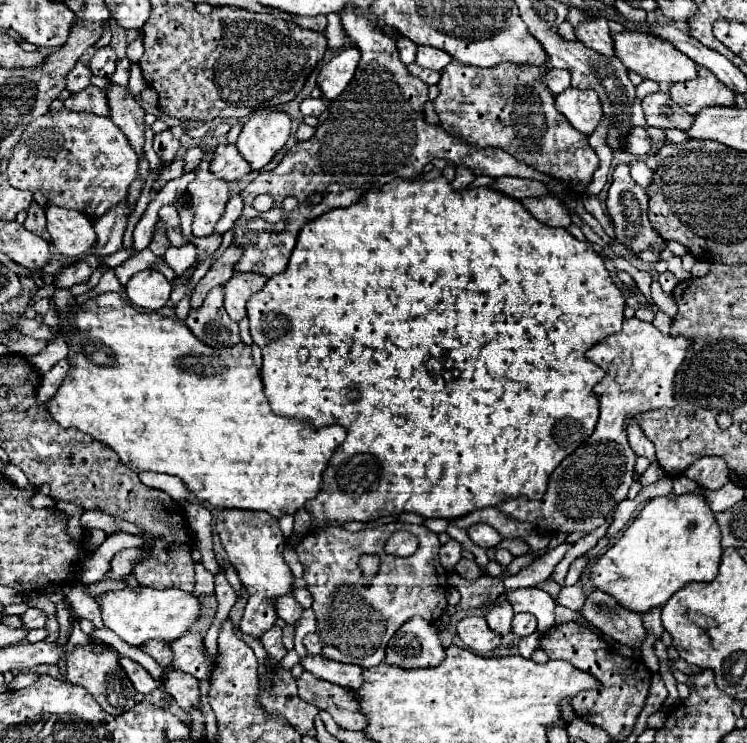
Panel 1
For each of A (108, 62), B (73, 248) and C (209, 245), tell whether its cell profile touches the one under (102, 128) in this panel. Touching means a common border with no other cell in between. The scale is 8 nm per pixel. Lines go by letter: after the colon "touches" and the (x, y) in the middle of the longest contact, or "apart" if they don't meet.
A: apart
B: touches (70, 208)
C: apart

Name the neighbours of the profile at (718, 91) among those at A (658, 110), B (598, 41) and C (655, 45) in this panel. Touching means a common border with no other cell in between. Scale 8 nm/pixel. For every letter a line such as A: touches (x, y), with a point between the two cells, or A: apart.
A: touches (679, 105)
B: apart
C: touches (688, 80)

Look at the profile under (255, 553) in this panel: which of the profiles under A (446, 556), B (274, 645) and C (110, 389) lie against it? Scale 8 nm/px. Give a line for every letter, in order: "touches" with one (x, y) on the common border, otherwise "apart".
A: apart
B: touches (265, 631)
C: touches (251, 509)

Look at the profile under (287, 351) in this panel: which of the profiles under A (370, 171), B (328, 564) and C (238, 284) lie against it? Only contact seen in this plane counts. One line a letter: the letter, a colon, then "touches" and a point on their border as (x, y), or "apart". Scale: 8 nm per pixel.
A: touches (333, 209)
B: touches (325, 528)
C: touches (251, 295)

